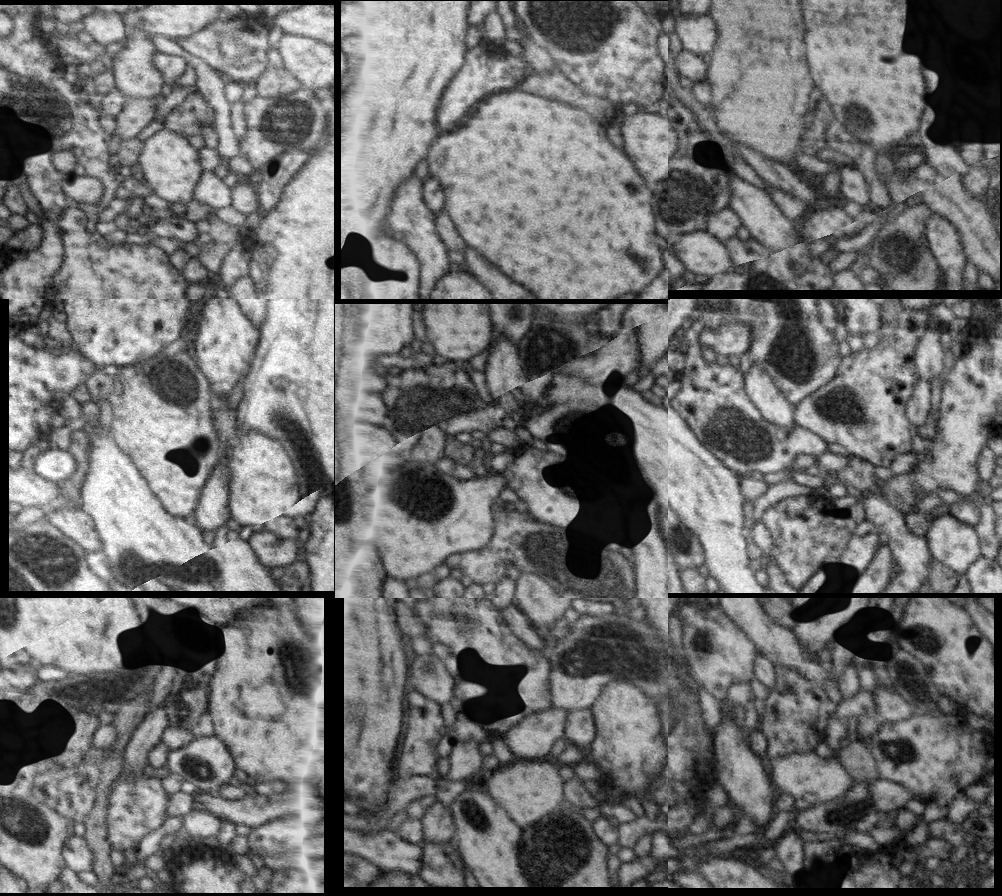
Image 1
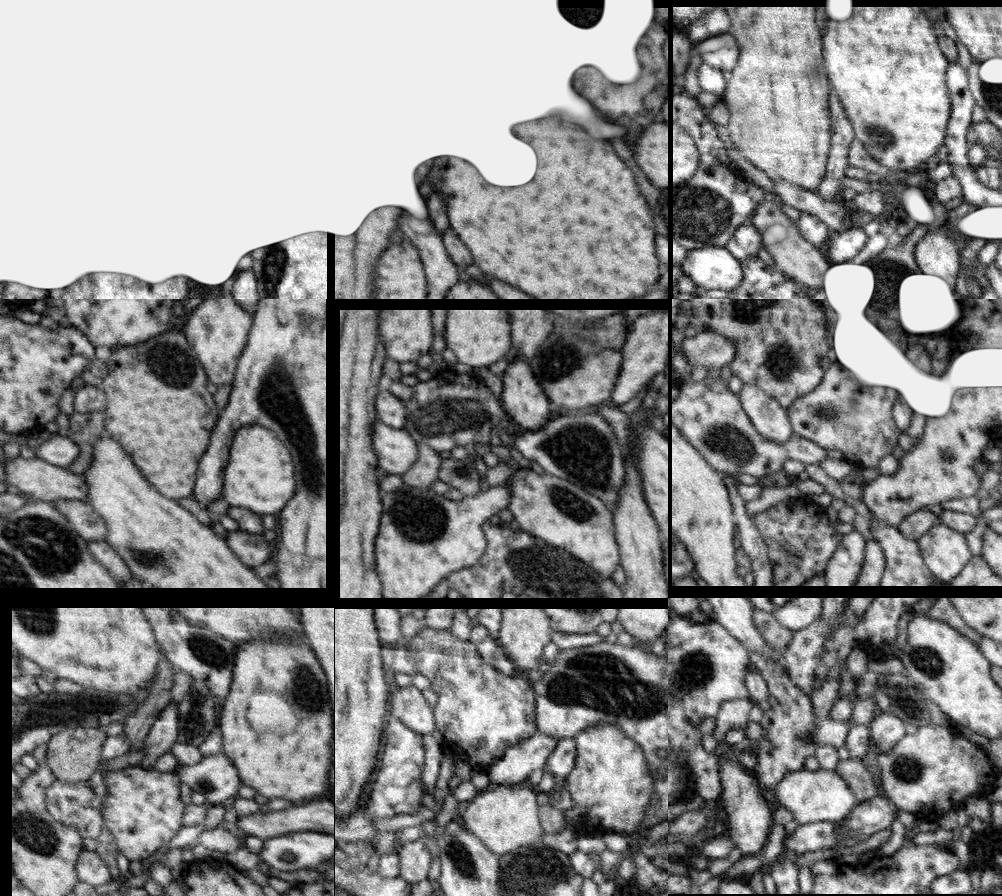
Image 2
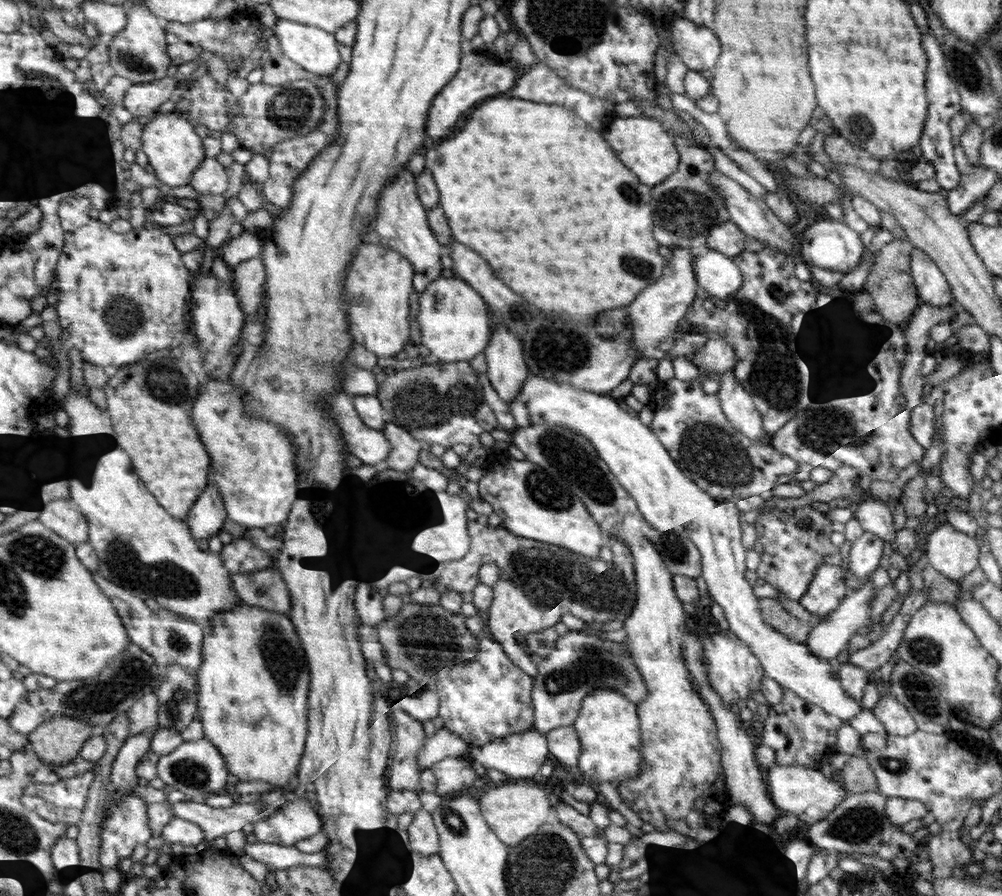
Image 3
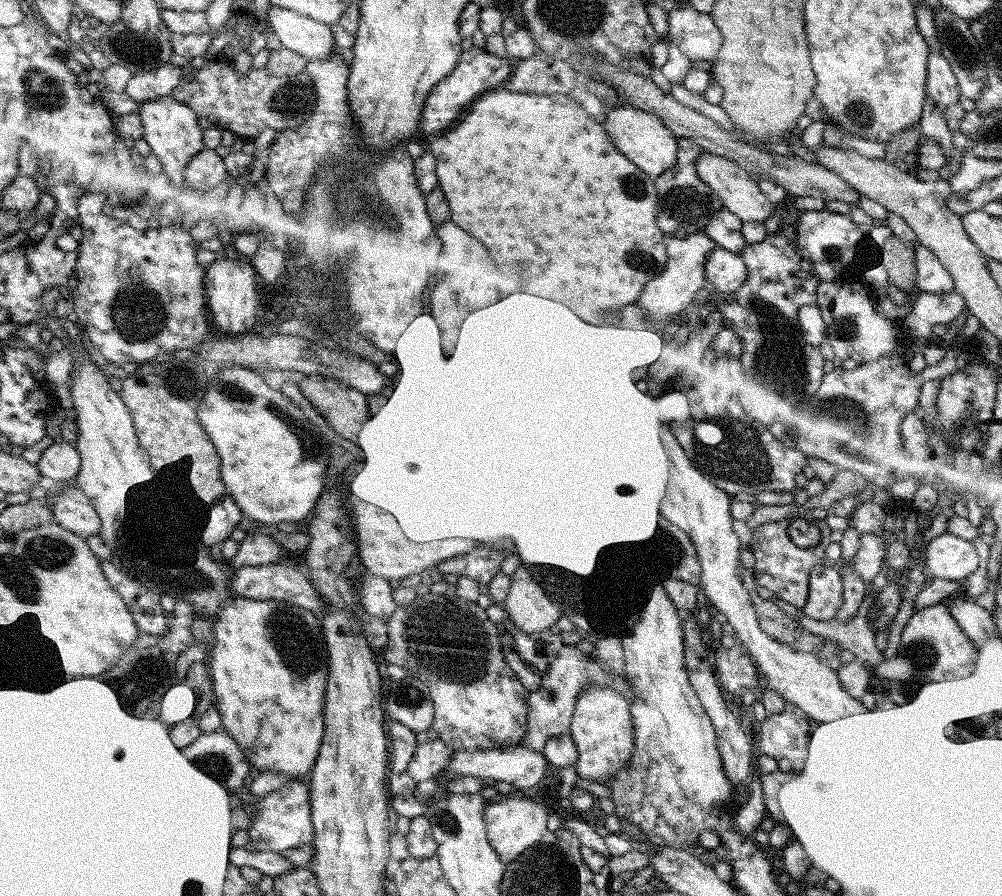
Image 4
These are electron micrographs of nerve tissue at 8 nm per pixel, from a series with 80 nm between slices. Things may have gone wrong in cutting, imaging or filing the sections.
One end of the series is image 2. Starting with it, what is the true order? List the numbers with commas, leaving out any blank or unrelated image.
2, 1, 3, 4

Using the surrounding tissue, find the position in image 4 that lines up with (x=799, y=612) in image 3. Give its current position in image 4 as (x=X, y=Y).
(x=797, y=620)

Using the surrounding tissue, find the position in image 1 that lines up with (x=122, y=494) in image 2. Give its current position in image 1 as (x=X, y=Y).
(x=126, y=510)

